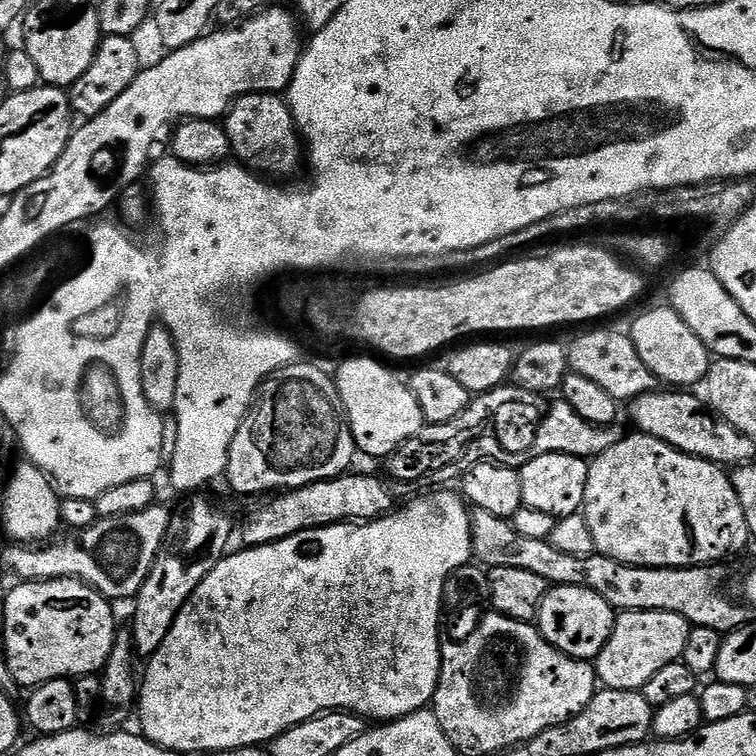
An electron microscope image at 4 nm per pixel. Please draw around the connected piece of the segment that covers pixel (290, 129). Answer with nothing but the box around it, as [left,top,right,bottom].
[222,92,302,176]

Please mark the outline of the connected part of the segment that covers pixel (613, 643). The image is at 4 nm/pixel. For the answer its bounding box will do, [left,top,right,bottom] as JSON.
[596,610,693,692]

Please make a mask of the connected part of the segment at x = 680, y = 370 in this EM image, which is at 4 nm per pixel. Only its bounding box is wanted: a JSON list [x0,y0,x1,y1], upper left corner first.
[630,306,710,386]

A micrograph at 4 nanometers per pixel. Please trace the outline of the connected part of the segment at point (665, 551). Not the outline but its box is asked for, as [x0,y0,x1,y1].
[582,434,750,568]

